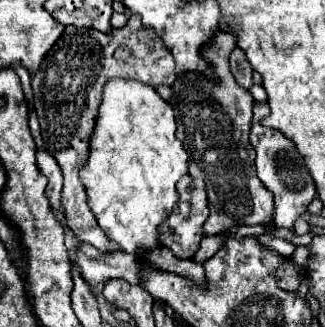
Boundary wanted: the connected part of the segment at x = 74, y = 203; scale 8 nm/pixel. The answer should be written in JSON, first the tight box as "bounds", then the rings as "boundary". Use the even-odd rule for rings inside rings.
{"bounds":[32,16,176,252],"boundary":[[[130,16],[128,24],[114,30],[112,34],[102,34],[90,28],[66,28],[58,44],[54,44],[50,50],[50,56],[46,56],[42,68],[32,76],[34,106],[42,128],[42,138],[64,174],[62,204],[66,208],[66,224],[76,232],[78,240],[88,242],[102,252],[120,248],[108,240],[104,230],[94,220],[94,214],[88,208],[88,196],[84,190],[84,180],[80,178],[80,170],[90,156],[90,140],[96,128],[102,86],[106,86],[106,80],[112,78],[128,78],[152,88],[172,86],[176,80],[174,58],[170,52],[166,52],[166,48],[162,48],[162,40],[158,40],[154,32],[146,32],[146,28],[142,28],[142,20],[138,20],[138,16]],[[100,52],[106,56],[94,56]]]}

